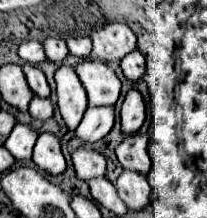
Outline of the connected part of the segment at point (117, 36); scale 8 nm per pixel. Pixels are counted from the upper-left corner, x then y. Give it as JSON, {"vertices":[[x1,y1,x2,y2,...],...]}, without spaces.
{"vertices":[[108,23,92,33,92,57,100,61,120,61,136,49,136,35,126,23]]}

